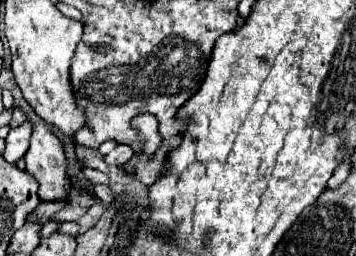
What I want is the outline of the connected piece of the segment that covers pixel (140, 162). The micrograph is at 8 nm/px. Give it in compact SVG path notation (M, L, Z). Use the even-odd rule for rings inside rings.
M175 135L175 137L171 137L169 141L165 141L165 143L161 145L161 149L155 153L153 159L145 159L143 155L139 155L139 157L135 155L131 161L127 161L127 163L123 165L123 171L125 171L127 175L137 177L143 185L151 185L151 183L157 179L157 175L163 171L165 157L167 157L169 149L177 147L179 143L181 143L181 135Z

